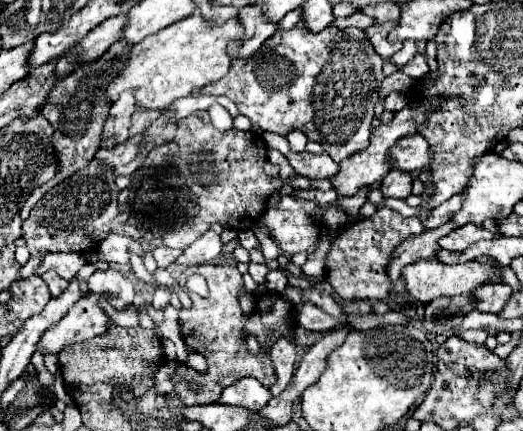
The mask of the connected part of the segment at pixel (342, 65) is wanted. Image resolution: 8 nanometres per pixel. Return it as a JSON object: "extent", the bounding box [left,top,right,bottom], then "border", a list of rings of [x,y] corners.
{"extent":[202,20,384,162],"border":[[[300,20],[294,28],[278,30],[274,36],[270,36],[250,58],[232,60],[228,74],[214,84],[204,86],[202,94],[228,96],[238,106],[238,112],[248,116],[250,122],[258,124],[264,132],[288,136],[292,130],[300,130],[308,140],[322,144],[334,162],[342,162],[350,154],[368,146],[374,106],[380,100],[378,90],[384,78],[382,56],[374,50],[374,46],[370,46],[364,30],[338,30],[336,26],[328,26],[326,30],[314,34],[306,30],[304,22]]]}

